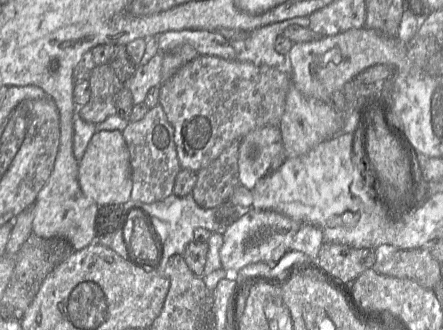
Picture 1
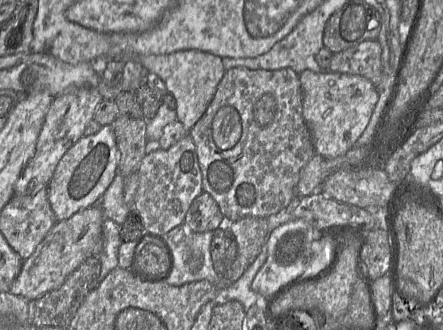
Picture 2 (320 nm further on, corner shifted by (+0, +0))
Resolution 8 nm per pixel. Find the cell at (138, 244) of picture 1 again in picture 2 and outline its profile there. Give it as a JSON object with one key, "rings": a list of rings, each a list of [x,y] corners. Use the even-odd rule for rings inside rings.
{"rings":[[[144,234],[135,249],[130,270],[144,280],[161,281],[166,280],[171,267],[171,250],[164,239]]]}

